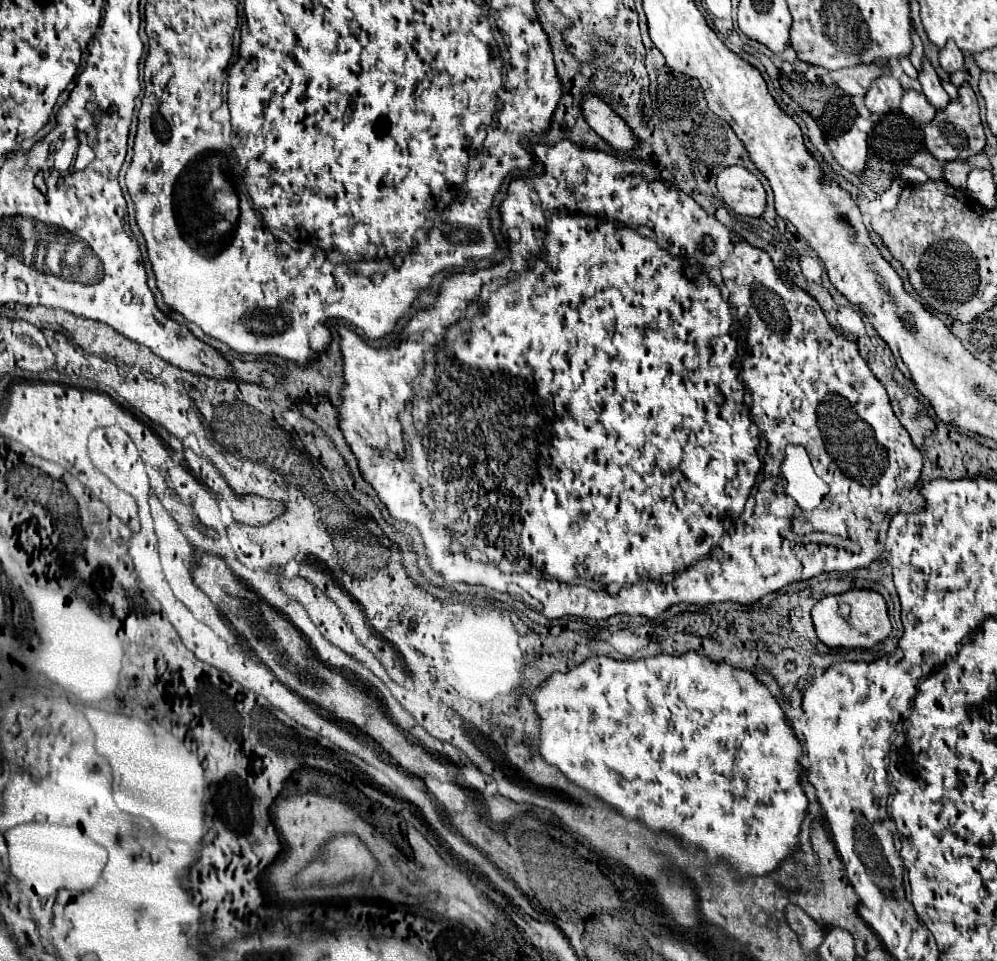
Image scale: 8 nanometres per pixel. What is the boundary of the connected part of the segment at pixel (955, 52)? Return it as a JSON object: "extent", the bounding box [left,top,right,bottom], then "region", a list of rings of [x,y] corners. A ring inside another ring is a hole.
{"extent":[939,41,963,73],"region":[[[947,41],[947,45],[939,51],[939,63],[947,73],[955,73],[963,69],[963,53],[955,45],[955,41]]]}

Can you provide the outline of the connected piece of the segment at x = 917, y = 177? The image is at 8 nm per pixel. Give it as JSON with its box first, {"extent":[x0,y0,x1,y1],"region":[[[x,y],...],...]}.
{"extent":[901,167,929,183],"region":[[[903,167],[903,171],[901,171],[901,181],[905,181],[905,183],[917,183],[917,181],[929,181],[929,177],[921,171],[921,169],[915,169],[915,167]]]}

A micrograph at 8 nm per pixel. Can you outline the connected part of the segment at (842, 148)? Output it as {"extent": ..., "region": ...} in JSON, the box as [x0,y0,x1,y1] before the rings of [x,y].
{"extent":[827,125,869,173],"region":[[[853,125],[851,131],[847,131],[841,137],[827,139],[827,145],[833,153],[833,159],[843,169],[847,169],[851,173],[863,171],[869,149],[867,149],[867,135],[863,131],[859,131],[857,125]]]}

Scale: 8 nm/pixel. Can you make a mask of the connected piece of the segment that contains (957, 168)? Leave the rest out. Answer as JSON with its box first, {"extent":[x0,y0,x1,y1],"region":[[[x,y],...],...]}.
{"extent":[944,161,969,189],"region":[[[951,161],[944,166],[944,180],[955,188],[965,189],[969,172],[967,162]]]}

